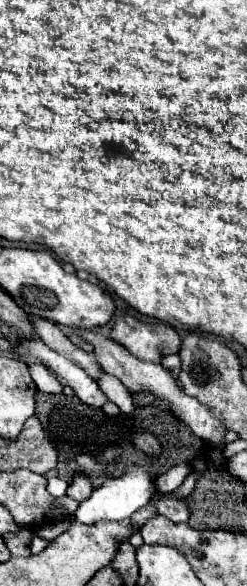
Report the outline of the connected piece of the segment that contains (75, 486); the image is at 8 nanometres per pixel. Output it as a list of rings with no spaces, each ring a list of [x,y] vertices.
[[[76,472],[74,474],[74,478],[72,478],[72,482],[68,484],[68,496],[70,498],[74,498],[74,500],[78,500],[78,502],[82,502],[82,500],[86,500],[90,494],[92,494],[92,482],[90,482],[90,478],[86,476],[86,474],[82,474],[82,472]]]

